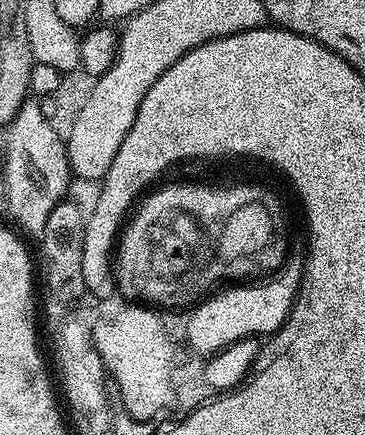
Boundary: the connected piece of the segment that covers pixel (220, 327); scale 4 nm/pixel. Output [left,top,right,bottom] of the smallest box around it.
[188,248,306,354]

